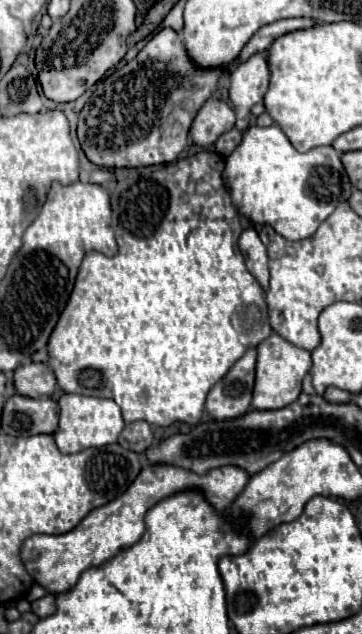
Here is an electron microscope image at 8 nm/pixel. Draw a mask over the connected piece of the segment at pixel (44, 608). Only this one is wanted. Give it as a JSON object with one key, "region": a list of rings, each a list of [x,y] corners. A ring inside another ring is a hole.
{"region":[[[47,594],[47,596],[39,598],[37,602],[33,602],[33,604],[31,604],[31,608],[33,608],[33,612],[35,612],[39,618],[51,616],[51,614],[55,612],[55,598],[53,598],[51,594]]]}

